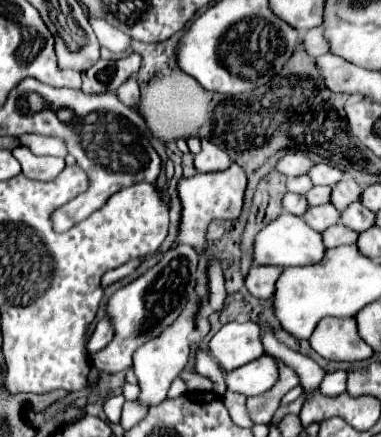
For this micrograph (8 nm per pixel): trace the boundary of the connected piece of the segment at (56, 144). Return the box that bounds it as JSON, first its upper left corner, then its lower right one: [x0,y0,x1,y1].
[19,135,66,157]

